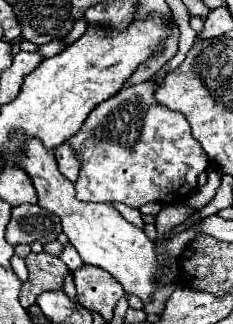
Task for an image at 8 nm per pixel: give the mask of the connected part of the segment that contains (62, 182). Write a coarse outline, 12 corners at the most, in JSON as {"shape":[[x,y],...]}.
{"shape":[[26,141],[18,167],[84,263],[146,303],[156,251],[114,205],[78,201],[54,151]]}

